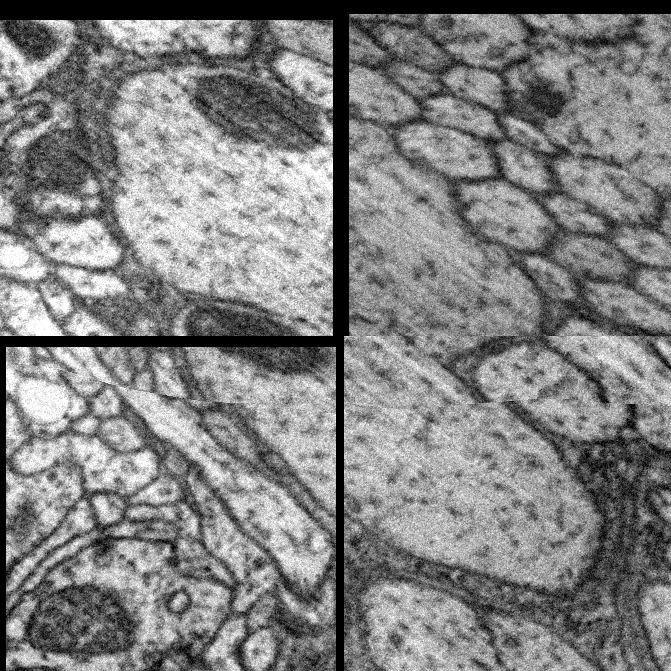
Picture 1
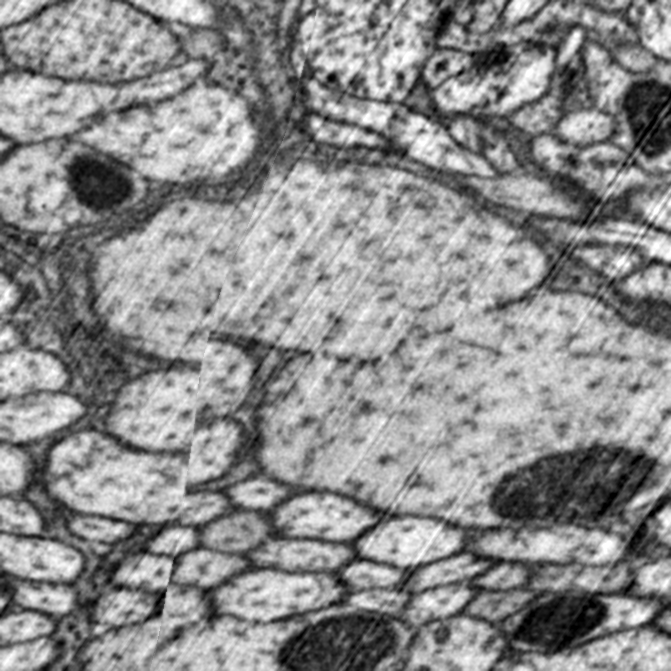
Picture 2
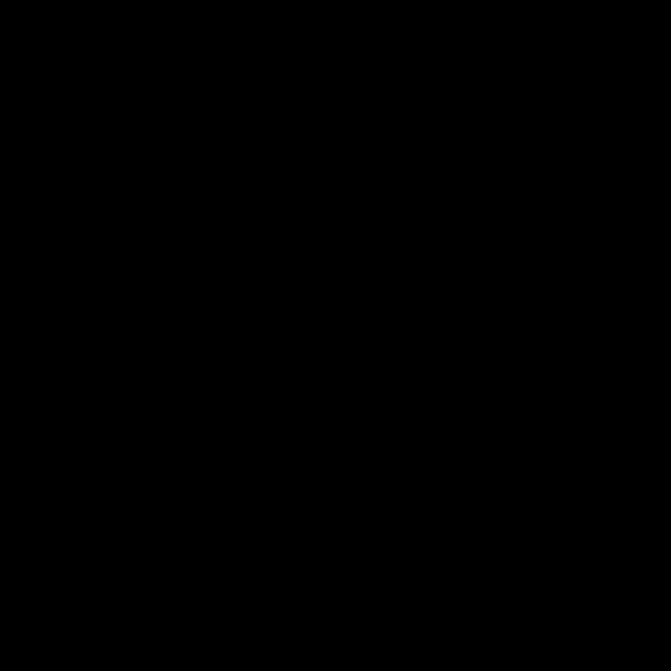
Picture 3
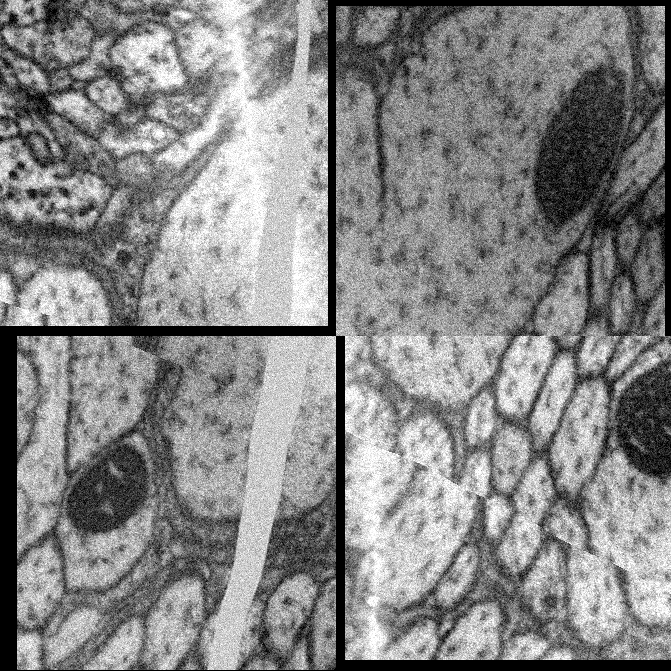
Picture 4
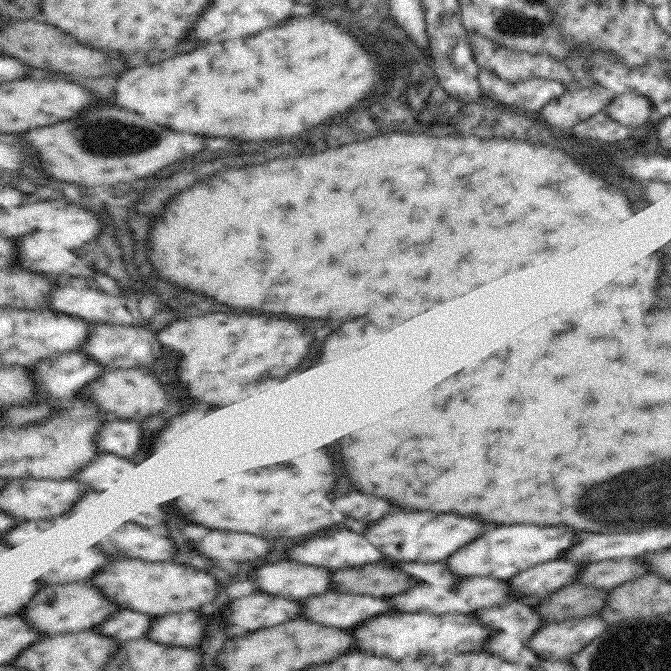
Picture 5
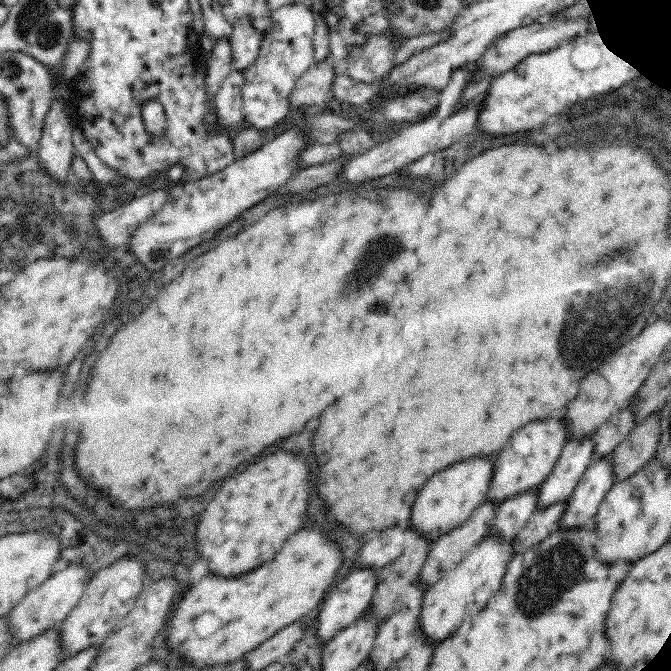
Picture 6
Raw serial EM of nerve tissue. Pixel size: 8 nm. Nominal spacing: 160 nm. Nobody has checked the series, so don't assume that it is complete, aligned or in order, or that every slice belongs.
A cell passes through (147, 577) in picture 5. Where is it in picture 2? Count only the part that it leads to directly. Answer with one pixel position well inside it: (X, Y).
(42, 560)

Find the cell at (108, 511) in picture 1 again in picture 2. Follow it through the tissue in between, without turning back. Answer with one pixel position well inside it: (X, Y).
(523, 7)

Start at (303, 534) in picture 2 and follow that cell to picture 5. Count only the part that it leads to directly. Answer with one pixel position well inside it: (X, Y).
(404, 537)

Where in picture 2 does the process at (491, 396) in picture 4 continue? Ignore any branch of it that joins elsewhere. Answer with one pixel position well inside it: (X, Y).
(261, 493)

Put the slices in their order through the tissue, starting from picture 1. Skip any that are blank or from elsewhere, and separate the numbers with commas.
1, 6, 2, 4, 5

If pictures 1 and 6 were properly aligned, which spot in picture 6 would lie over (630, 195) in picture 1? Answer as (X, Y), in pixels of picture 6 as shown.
(421, 645)

